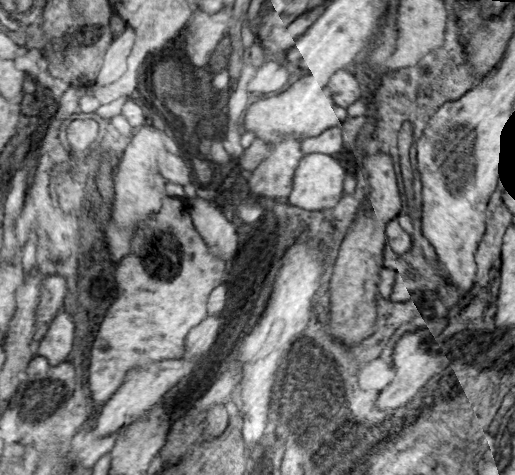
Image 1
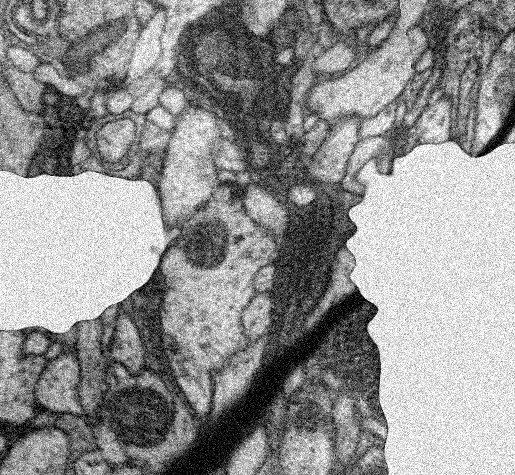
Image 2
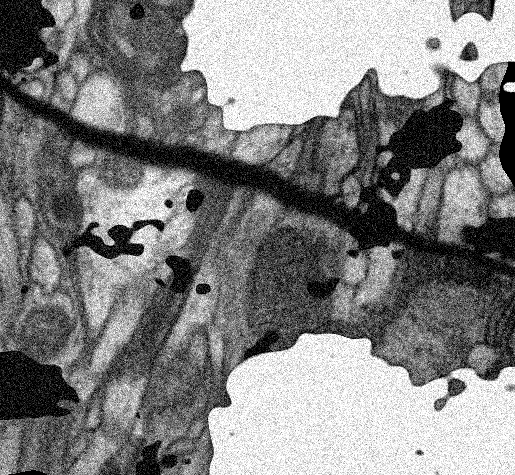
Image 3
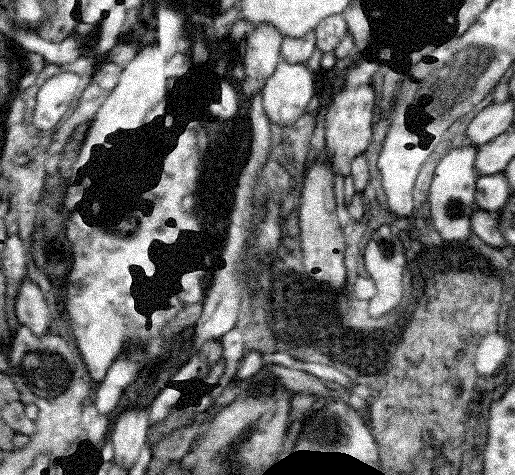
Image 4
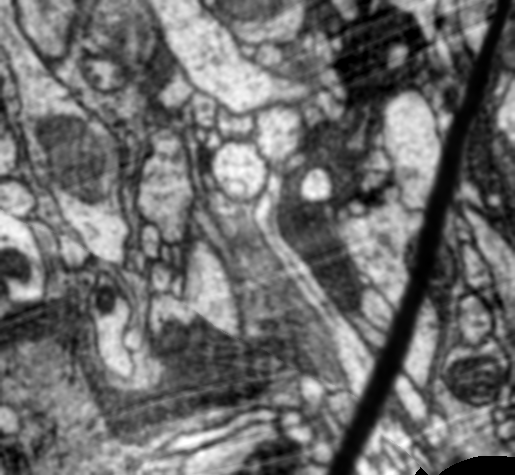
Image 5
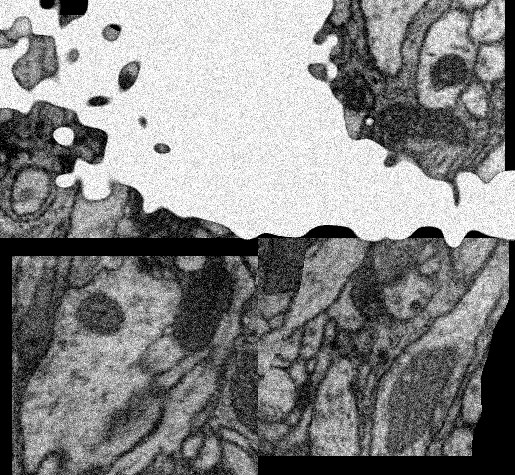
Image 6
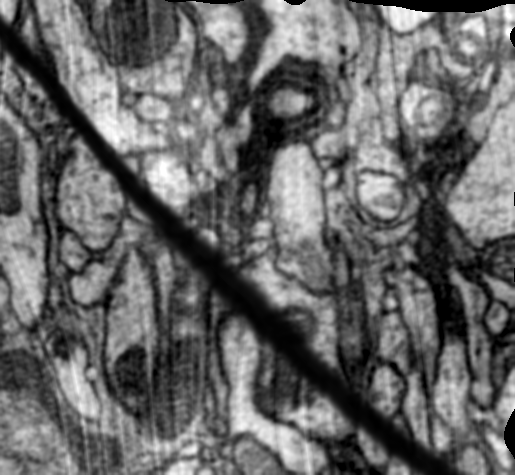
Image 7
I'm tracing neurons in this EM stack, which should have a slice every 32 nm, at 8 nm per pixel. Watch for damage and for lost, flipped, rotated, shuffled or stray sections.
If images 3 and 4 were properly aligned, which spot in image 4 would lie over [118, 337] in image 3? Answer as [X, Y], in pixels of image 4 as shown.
[121, 377]

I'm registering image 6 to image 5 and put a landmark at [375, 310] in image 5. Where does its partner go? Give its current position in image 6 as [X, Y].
[160, 357]

